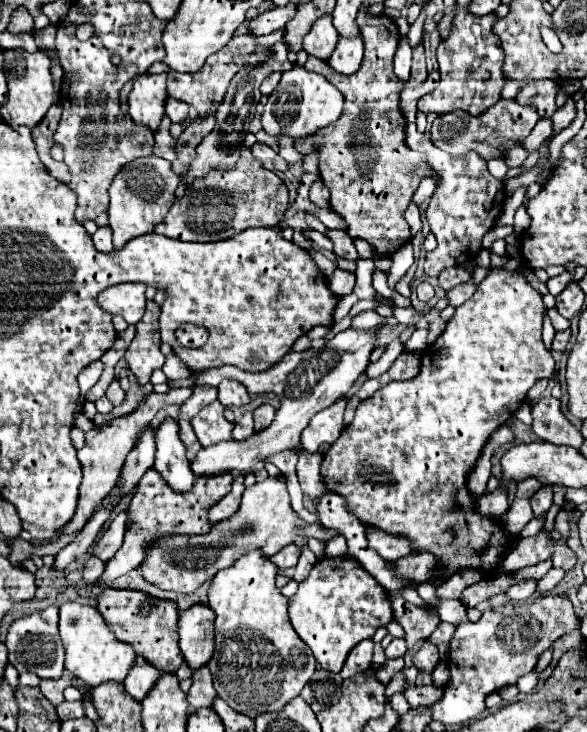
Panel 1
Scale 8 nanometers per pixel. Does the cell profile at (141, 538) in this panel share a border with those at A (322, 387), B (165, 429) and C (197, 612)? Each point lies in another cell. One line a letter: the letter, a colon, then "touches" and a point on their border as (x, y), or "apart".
A: touches (212, 474)
B: touches (170, 484)
C: apart

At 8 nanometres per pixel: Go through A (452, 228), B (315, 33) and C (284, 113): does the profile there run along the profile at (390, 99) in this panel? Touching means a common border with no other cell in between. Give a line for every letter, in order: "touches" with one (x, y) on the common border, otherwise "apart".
A: touches (428, 164)
B: touches (318, 57)
C: touches (337, 88)

